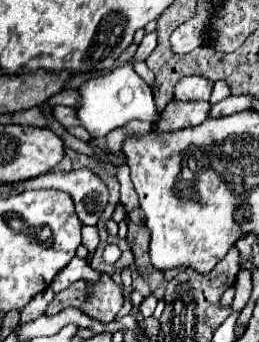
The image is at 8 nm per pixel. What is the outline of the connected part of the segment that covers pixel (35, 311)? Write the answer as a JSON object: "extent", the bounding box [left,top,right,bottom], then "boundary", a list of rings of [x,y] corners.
{"extent":[18,288,54,326],"boundary":[[[48,288],[46,292],[34,296],[34,300],[20,312],[20,322],[18,322],[18,326],[28,324],[28,322],[40,318],[40,316],[46,312],[46,308],[48,308],[48,304],[50,304],[52,300],[54,300],[54,292],[52,292],[50,288]]]}

